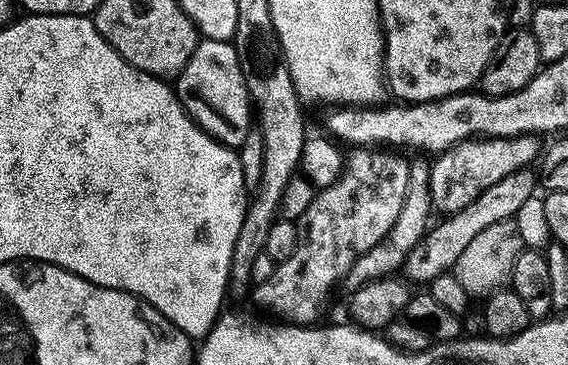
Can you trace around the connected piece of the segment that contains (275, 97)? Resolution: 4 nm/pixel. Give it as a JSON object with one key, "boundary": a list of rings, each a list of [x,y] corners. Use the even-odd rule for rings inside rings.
{"boundary":[[[285,64],[276,65],[273,69],[273,88],[261,112],[257,114],[257,124],[263,139],[263,164],[258,192],[271,192],[271,196],[281,196],[291,175],[298,169],[303,146],[307,138],[305,122],[301,112],[302,103],[296,94],[295,84]]]}

